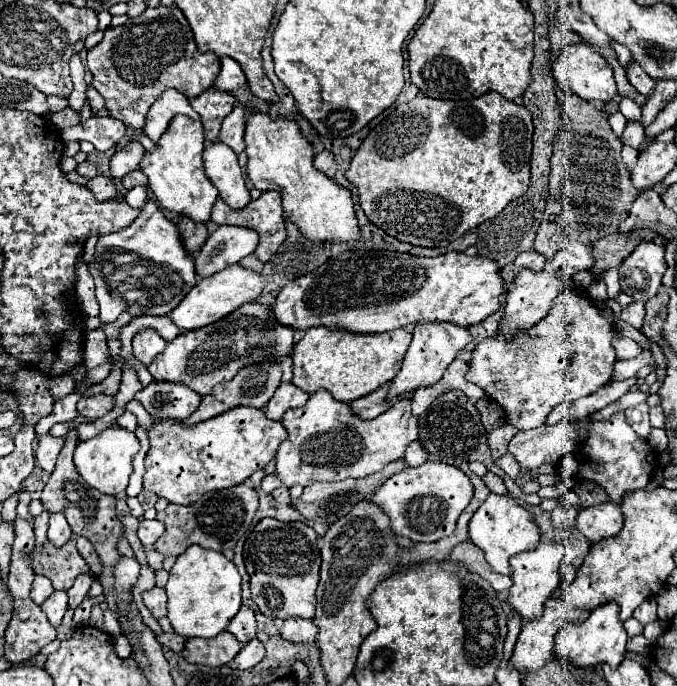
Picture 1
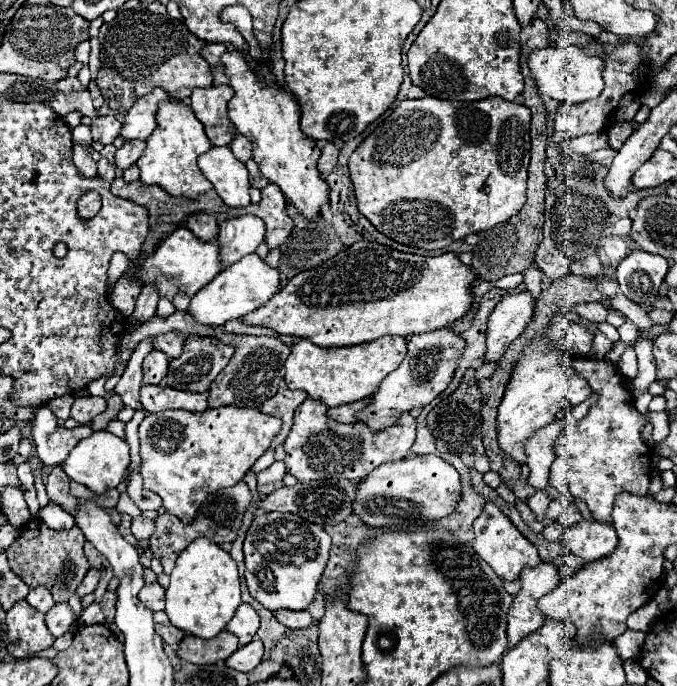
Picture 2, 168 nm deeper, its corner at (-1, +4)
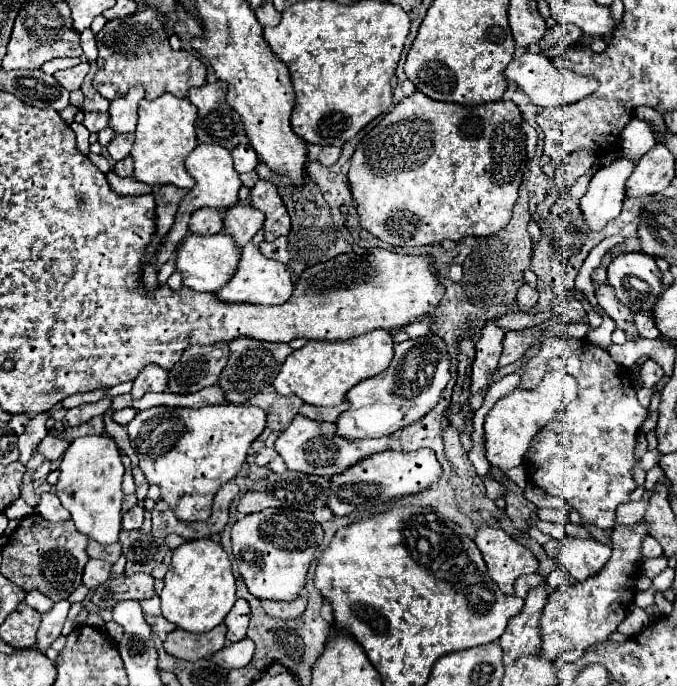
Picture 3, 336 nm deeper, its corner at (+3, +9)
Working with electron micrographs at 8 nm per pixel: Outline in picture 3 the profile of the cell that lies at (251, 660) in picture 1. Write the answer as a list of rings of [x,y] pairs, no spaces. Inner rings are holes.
[[[242,639],[238,643],[232,643],[224,649],[220,649],[216,655],[212,655],[212,661],[220,667],[240,669],[240,667],[246,667],[252,661],[254,649],[256,649],[256,645],[254,645],[252,639]]]

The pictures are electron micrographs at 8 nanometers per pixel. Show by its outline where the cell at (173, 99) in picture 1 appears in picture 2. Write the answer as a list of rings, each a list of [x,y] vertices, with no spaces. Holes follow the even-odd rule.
[[[154,88],[146,96],[138,98],[134,102],[134,106],[124,114],[124,124],[122,124],[120,136],[124,140],[132,140],[132,138],[146,140],[152,134],[152,130],[156,128],[156,106],[158,106],[158,102],[168,100],[168,98],[170,96],[160,88]]]

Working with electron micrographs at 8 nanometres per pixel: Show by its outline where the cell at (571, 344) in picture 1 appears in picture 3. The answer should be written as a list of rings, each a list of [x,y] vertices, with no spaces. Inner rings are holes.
[[[570,375],[562,377],[544,377],[534,389],[516,387],[512,393],[502,397],[486,415],[484,421],[484,437],[486,437],[486,459],[508,471],[512,467],[522,465],[522,457],[530,447],[532,437],[556,415],[560,415],[572,399],[576,399],[576,379]]]

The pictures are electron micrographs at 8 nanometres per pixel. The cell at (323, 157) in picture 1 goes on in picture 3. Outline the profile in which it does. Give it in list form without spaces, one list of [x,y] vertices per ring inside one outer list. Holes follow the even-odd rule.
[[[328,145],[328,147],[322,147],[320,155],[318,155],[318,161],[322,165],[334,165],[340,157],[340,147],[334,147],[334,145]]]

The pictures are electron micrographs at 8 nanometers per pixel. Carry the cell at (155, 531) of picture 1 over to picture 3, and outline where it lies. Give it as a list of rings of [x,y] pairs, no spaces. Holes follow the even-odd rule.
[[[140,505],[132,507],[124,517],[122,517],[122,529],[140,529],[144,523],[144,509]]]

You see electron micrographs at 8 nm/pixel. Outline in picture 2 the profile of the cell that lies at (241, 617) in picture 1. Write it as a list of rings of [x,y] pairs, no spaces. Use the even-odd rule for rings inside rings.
[[[240,604],[234,618],[228,622],[226,626],[232,634],[238,636],[240,646],[252,642],[252,638],[256,636],[258,630],[258,614],[250,604]]]

